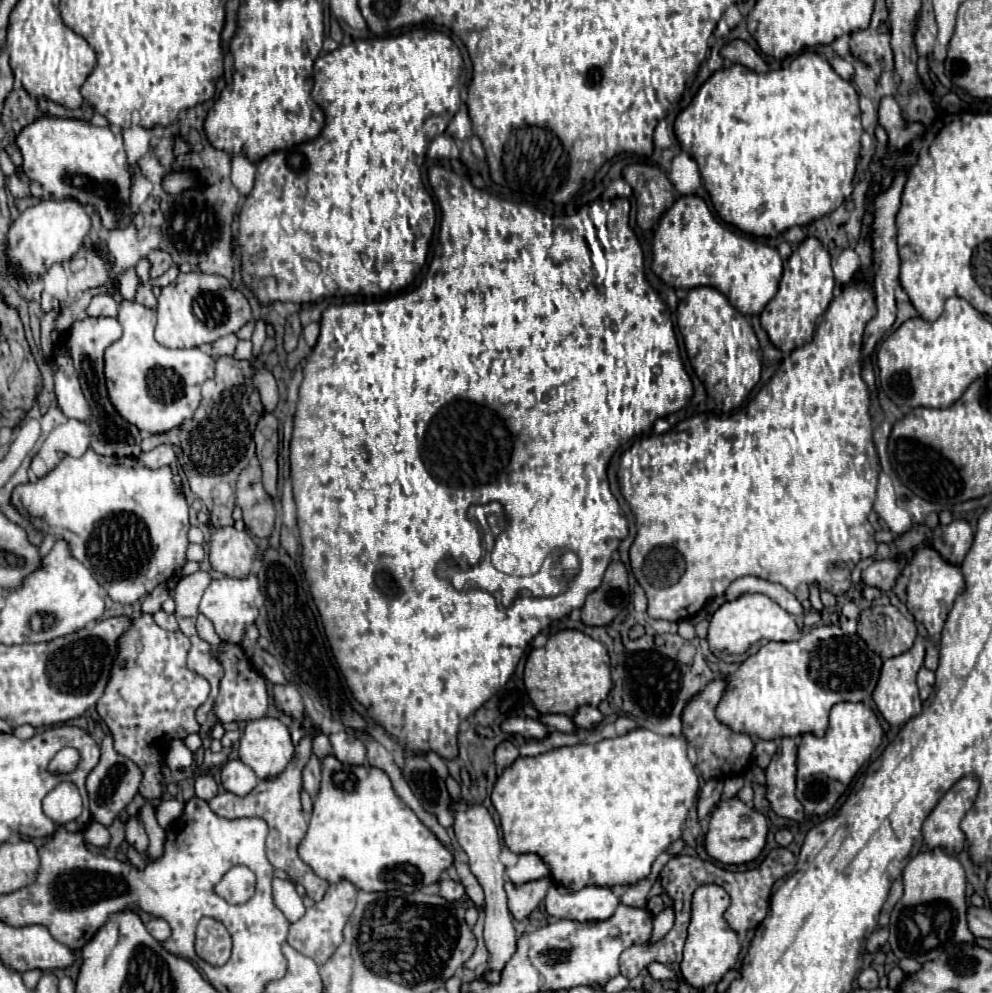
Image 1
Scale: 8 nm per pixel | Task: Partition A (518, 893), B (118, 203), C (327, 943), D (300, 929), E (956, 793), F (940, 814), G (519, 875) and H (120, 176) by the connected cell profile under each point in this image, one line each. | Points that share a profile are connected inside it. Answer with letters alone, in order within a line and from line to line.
A
B H
C D
E F
G

